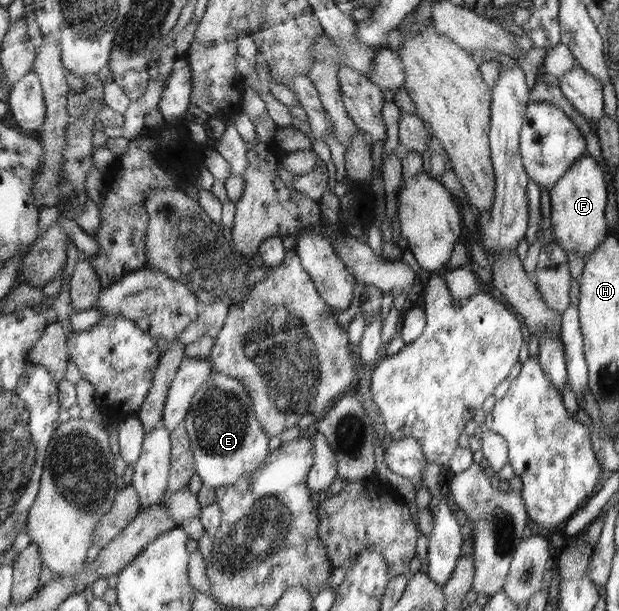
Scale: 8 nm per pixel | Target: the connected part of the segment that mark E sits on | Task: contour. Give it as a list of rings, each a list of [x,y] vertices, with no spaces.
[[[212,370],[211,379],[196,392],[183,424],[190,436],[195,473],[201,479],[202,491],[239,483],[270,456],[270,437],[256,417],[248,390],[236,378],[226,374]]]

